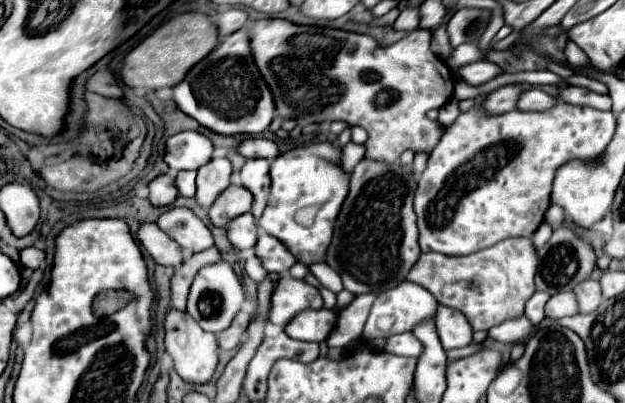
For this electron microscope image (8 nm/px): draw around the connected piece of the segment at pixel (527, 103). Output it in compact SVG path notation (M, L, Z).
M531 88L531 90L527 90L527 92L523 92L521 96L519 96L519 100L517 100L517 110L547 110L547 108L551 108L553 104L555 104L557 100L553 98L553 96L549 96L549 94L545 94L543 90L539 90L539 88Z

